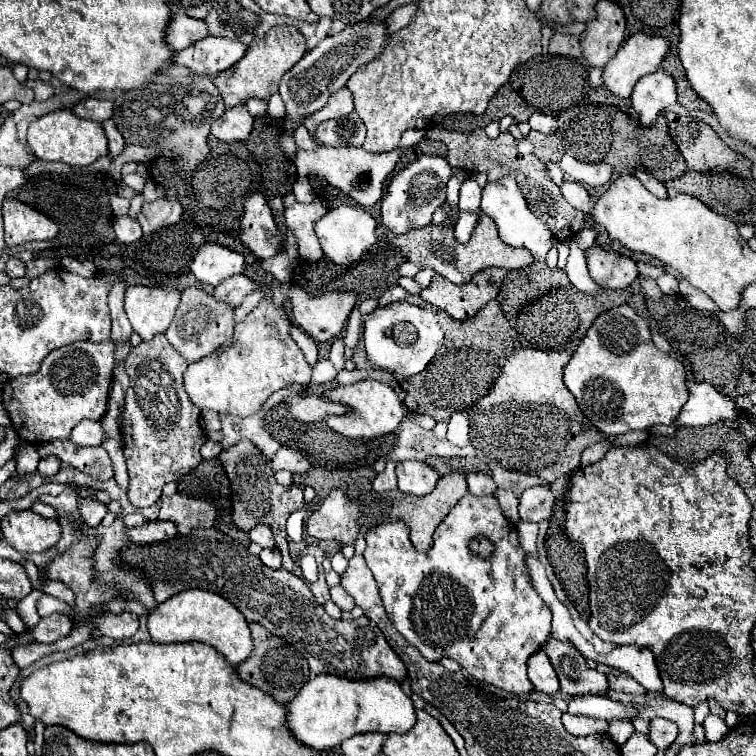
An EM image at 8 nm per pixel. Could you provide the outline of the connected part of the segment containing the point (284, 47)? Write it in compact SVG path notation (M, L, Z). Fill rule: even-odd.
M279 25L275 29L267 31L267 37L261 37L259 41L253 41L247 47L247 53L243 55L243 59L239 59L229 73L223 71L219 73L213 83L219 89L223 101L227 107L235 107L239 103L245 103L251 97L257 99L269 99L273 93L277 93L279 89L279 81L281 77L307 53L307 45L305 45L305 37L301 35L301 31L293 25Z

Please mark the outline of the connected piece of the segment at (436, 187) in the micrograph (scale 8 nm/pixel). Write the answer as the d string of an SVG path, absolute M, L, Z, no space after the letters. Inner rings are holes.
M421 155L417 161L409 163L405 169L393 175L387 185L387 193L381 201L383 227L399 235L399 233L407 233L411 229L429 225L435 209L439 209L445 203L445 187L451 175L453 175L453 169L447 163L447 159L429 157L429 155Z

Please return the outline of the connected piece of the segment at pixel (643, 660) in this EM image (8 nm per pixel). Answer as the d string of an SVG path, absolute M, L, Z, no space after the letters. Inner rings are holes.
M625 645L615 647L609 657L601 657L601 663L621 669L637 683L641 683L647 691L661 691L663 683L659 679L659 671L653 659L653 653L639 645Z

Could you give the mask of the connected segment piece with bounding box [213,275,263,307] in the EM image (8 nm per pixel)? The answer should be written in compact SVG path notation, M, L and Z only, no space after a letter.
M233 275L233 277L227 277L223 283L219 283L215 287L213 297L217 301L225 301L231 307L237 307L245 299L245 295L249 295L255 287L263 289L261 285L257 285L255 281L247 279L245 275Z

